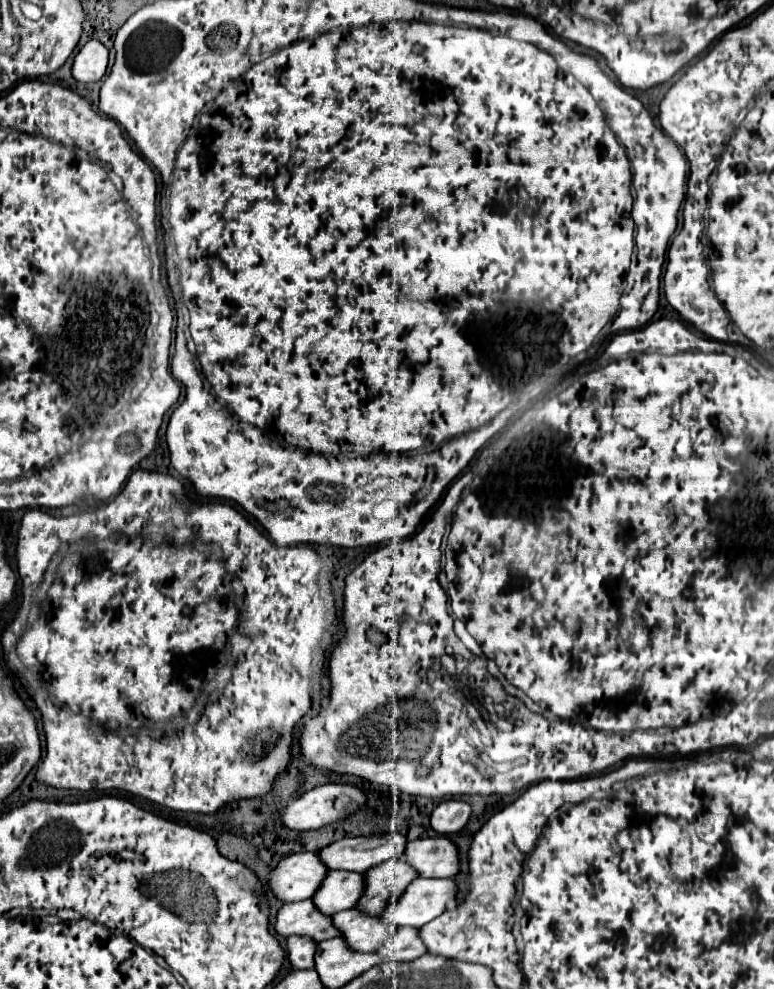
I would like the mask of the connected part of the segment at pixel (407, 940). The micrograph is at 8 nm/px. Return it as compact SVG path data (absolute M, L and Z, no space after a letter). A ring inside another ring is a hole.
M395 927L393 935L375 951L385 961L413 961L425 953L417 929L413 927Z

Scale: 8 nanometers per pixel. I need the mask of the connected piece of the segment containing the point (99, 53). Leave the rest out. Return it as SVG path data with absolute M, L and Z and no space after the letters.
M99 39L87 41L73 59L73 67L71 67L73 77L81 83L99 81L107 69L107 55L109 51Z

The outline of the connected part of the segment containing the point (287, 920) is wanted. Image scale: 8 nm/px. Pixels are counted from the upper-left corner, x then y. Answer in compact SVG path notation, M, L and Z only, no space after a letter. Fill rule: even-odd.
M311 899L297 901L297 903L285 903L277 913L275 933L281 937L301 935L301 937L313 939L315 943L321 943L325 939L339 935L331 923L331 917L317 911Z

